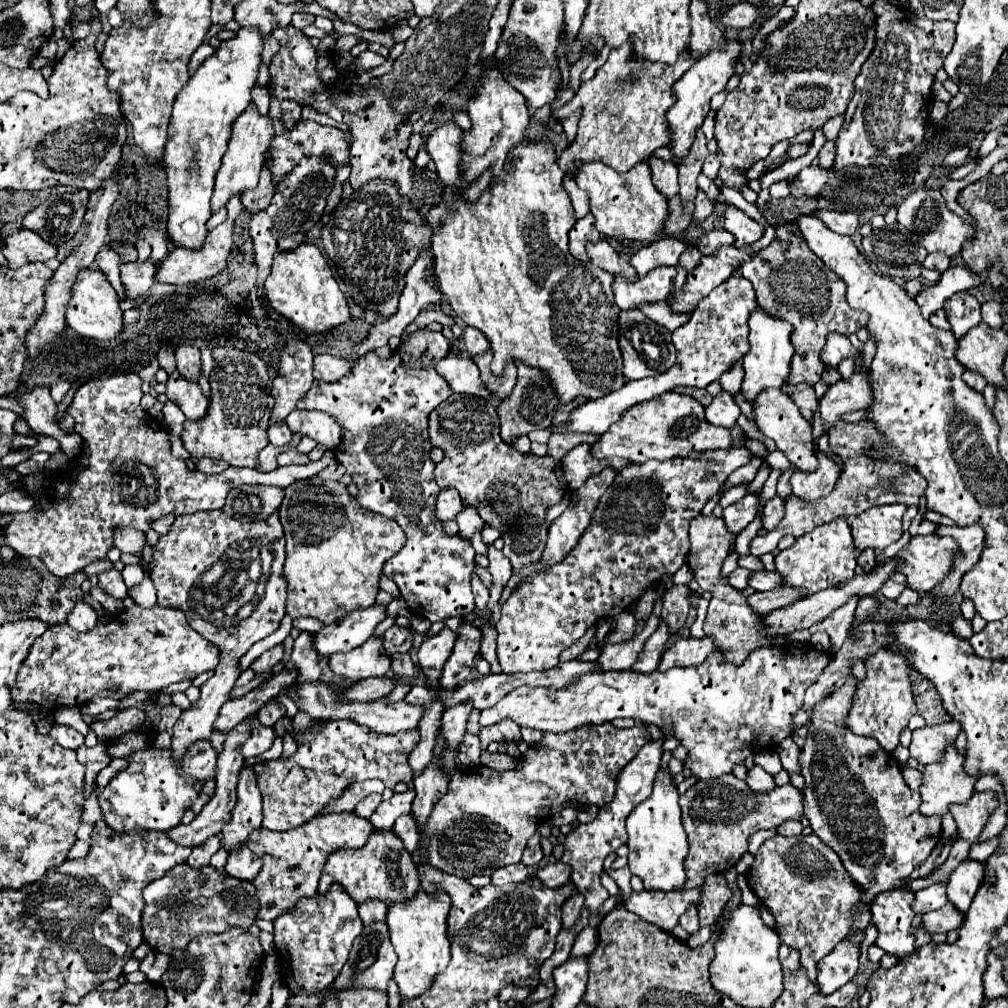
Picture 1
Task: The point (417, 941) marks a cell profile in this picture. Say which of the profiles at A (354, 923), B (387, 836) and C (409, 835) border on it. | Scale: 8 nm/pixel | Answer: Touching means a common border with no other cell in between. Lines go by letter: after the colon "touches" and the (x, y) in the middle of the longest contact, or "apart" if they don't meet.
A: apart
B: touches (407, 900)
C: apart

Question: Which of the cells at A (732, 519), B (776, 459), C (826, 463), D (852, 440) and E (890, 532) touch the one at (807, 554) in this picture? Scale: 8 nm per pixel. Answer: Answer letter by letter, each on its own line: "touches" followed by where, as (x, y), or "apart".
A: apart
B: apart
C: apart
D: touches (820, 525)
E: touches (851, 534)

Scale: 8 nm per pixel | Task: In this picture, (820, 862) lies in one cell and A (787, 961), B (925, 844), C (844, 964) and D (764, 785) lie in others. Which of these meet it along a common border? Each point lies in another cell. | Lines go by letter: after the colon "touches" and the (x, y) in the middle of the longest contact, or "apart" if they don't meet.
A: touches (794, 950)
B: touches (842, 864)
C: touches (823, 957)
D: apart

